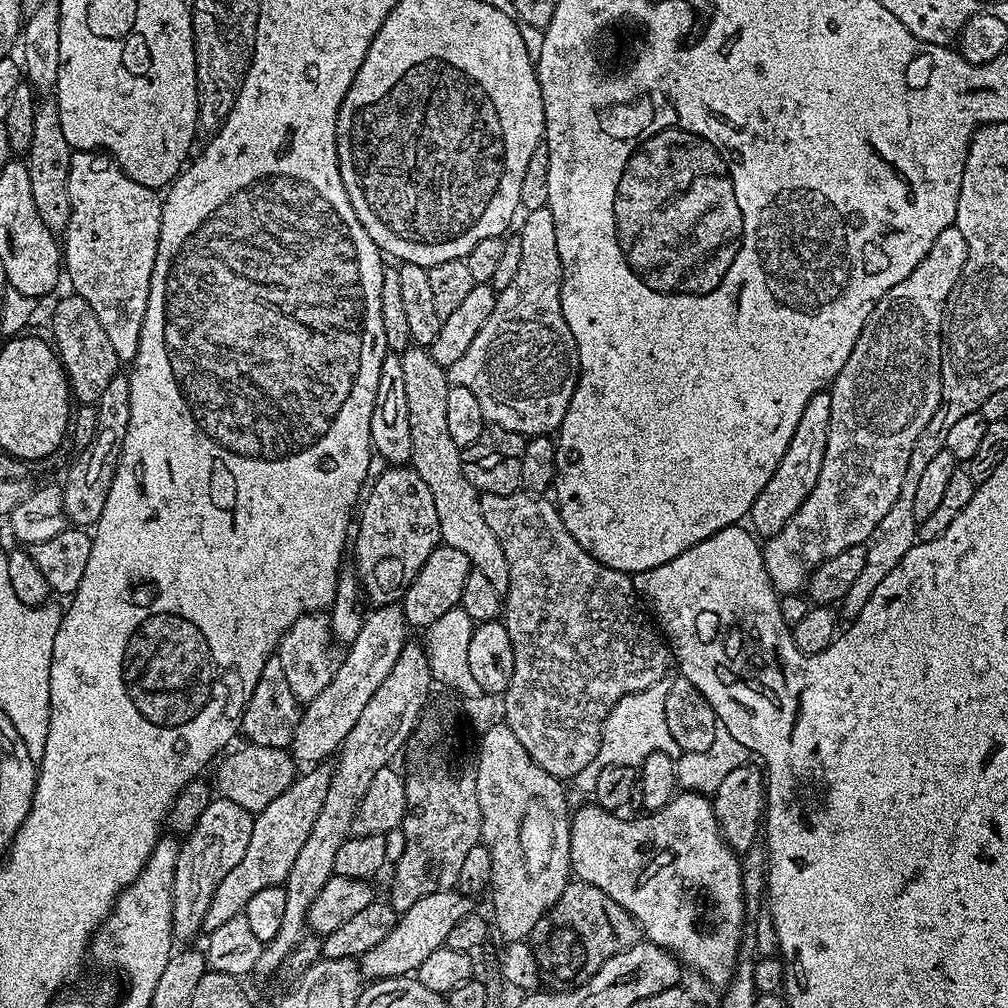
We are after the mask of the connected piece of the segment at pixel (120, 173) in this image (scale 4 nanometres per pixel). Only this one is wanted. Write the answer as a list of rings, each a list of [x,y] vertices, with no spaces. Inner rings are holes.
[[[103,150],[73,151],[70,158],[70,222],[62,233],[62,264],[66,269],[66,280],[72,283],[71,291],[77,296],[86,298],[86,302],[90,302],[90,310],[94,310],[98,322],[102,322],[102,330],[106,330],[106,334],[122,362],[131,362],[138,354],[138,338],[142,334],[142,322],[146,318],[146,302],[150,298],[150,278],[154,270],[154,258],[158,254],[161,203],[162,200],[157,189],[147,188],[131,180],[107,152]]]

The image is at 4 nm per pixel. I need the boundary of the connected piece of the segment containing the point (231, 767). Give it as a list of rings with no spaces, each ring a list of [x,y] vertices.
[[[245,743],[243,747],[237,752],[229,751],[215,765],[216,788],[223,799],[238,802],[238,806],[255,814],[261,812],[270,802],[274,802],[278,794],[286,791],[298,775],[298,765],[293,760],[291,751],[282,748],[267,748],[250,743]]]

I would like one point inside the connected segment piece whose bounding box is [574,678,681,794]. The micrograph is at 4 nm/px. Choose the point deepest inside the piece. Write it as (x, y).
(636, 727)

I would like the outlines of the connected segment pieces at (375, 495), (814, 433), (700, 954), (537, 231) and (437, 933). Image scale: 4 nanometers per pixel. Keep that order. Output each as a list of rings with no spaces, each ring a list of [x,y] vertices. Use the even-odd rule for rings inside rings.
[[[388,466],[374,486],[367,489],[358,508],[358,520],[359,516],[360,525],[354,528],[354,575],[360,581],[369,605],[397,603],[411,586],[426,558],[442,544],[434,497],[426,482],[422,482],[420,475],[410,466]]]
[[[825,390],[814,394],[810,402],[806,402],[806,410],[802,410],[802,418],[798,418],[798,430],[794,430],[794,438],[790,438],[790,446],[786,446],[786,454],[782,454],[782,462],[778,462],[778,470],[762,486],[762,494],[754,498],[754,506],[750,513],[750,528],[757,537],[767,538],[778,534],[790,518],[806,502],[810,490],[814,490],[814,482],[818,482],[818,470],[822,470],[822,458],[826,454],[826,430],[830,430],[830,398],[831,391]]]
[[[681,791],[672,797],[672,800],[662,806],[659,812],[648,812],[644,816],[636,816],[633,820],[627,820],[624,814],[615,812],[607,812],[605,808],[601,808],[595,802],[589,802],[585,808],[580,808],[571,813],[570,823],[570,862],[572,863],[572,876],[577,880],[586,882],[590,886],[598,886],[598,890],[602,890],[602,894],[606,894],[610,898],[614,898],[614,902],[618,902],[618,906],[622,906],[622,910],[626,910],[636,919],[640,925],[640,931],[643,939],[650,944],[657,944],[660,948],[666,948],[669,952],[675,954],[681,965],[685,969],[693,968],[696,972],[701,972],[717,990],[723,989],[732,981],[732,975],[736,969],[736,956],[741,950],[744,936],[744,916],[746,917],[746,909],[744,907],[744,891],[742,890],[742,870],[740,869],[742,860],[737,853],[732,851],[729,844],[724,841],[720,833],[718,822],[714,818],[714,810],[712,809],[712,801],[707,795],[698,792]]]
[[[547,207],[529,212],[523,218],[524,221],[519,221],[518,233],[522,259],[518,274],[514,274],[514,282],[499,292],[494,314],[486,318],[482,330],[478,330],[474,342],[470,342],[470,347],[466,349],[466,354],[462,354],[462,358],[458,358],[458,362],[451,364],[446,371],[452,384],[466,386],[466,390],[472,391],[474,398],[478,398],[489,425],[531,438],[552,434],[559,429],[562,418],[566,418],[566,406],[570,406],[570,398],[574,398],[580,363],[574,334],[570,334],[570,326],[566,326],[566,318],[562,314],[562,262],[558,234],[554,234],[554,214],[550,214]]]
[[[458,890],[426,894],[426,898],[418,898],[410,910],[399,913],[394,930],[390,930],[390,934],[386,934],[378,946],[373,946],[371,950],[366,950],[366,954],[359,956],[361,973],[372,982],[413,975],[428,955],[447,945],[452,927],[462,922],[462,918],[466,918],[472,911],[473,897],[464,896]]]

